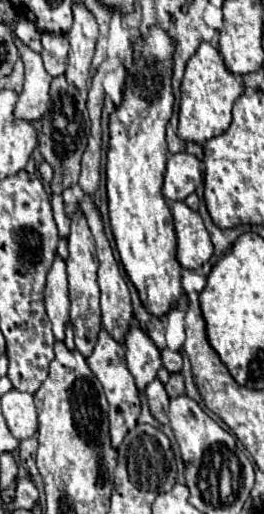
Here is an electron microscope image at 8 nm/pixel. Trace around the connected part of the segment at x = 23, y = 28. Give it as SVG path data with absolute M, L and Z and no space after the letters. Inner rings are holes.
M26 21L26 23L18 23L18 25L16 25L16 35L22 39L24 45L28 45L30 39L34 39L36 29L34 29L34 25L28 23L28 21Z

